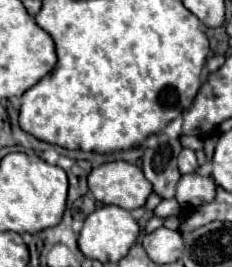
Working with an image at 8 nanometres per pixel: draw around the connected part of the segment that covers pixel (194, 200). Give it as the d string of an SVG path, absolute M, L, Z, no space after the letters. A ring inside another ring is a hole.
M196 172L184 174L176 186L176 200L182 208L192 210L200 204L212 202L216 196L216 184L212 178L204 178Z

